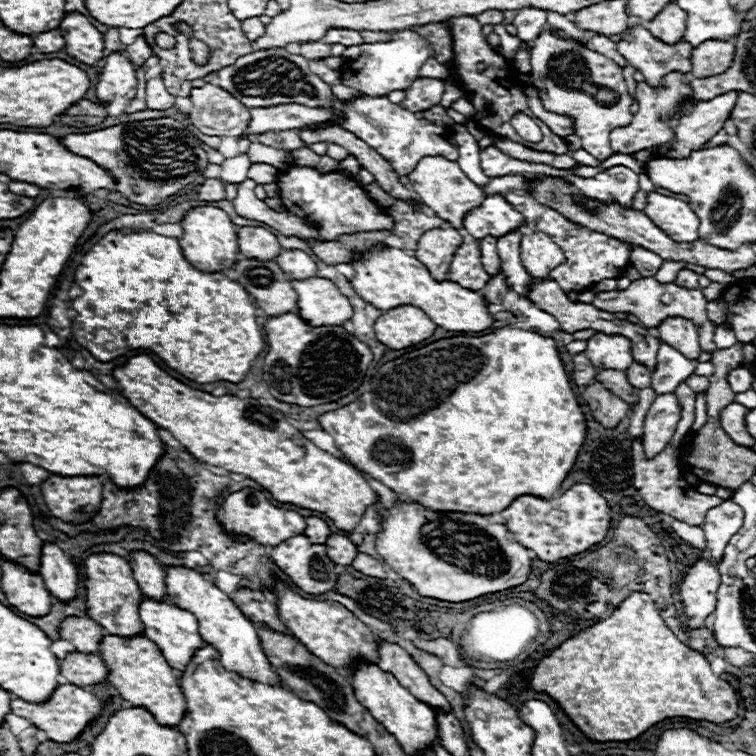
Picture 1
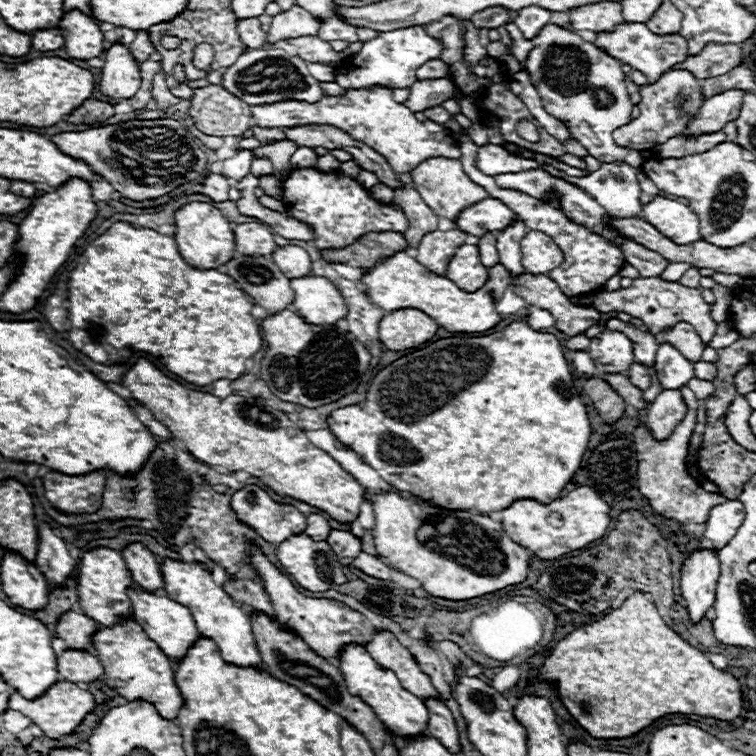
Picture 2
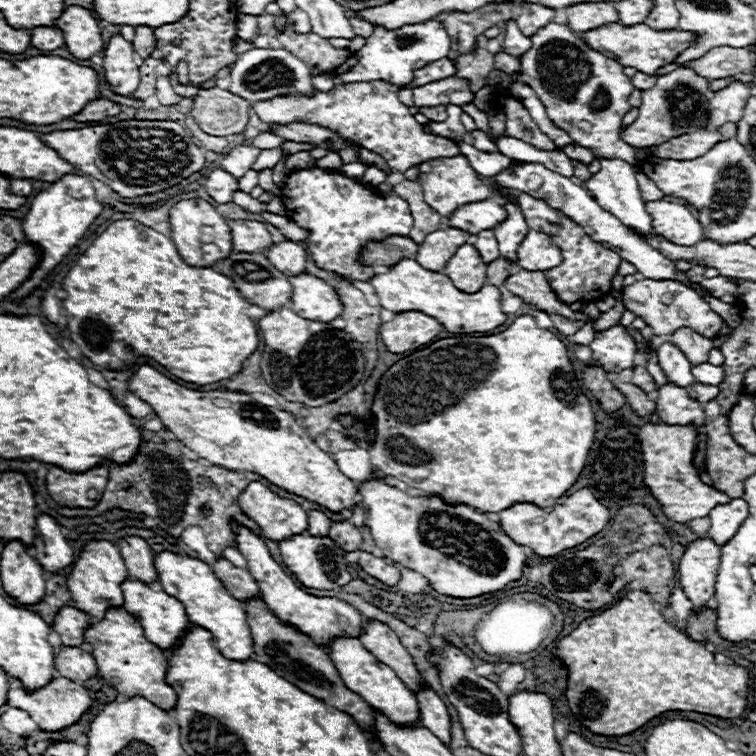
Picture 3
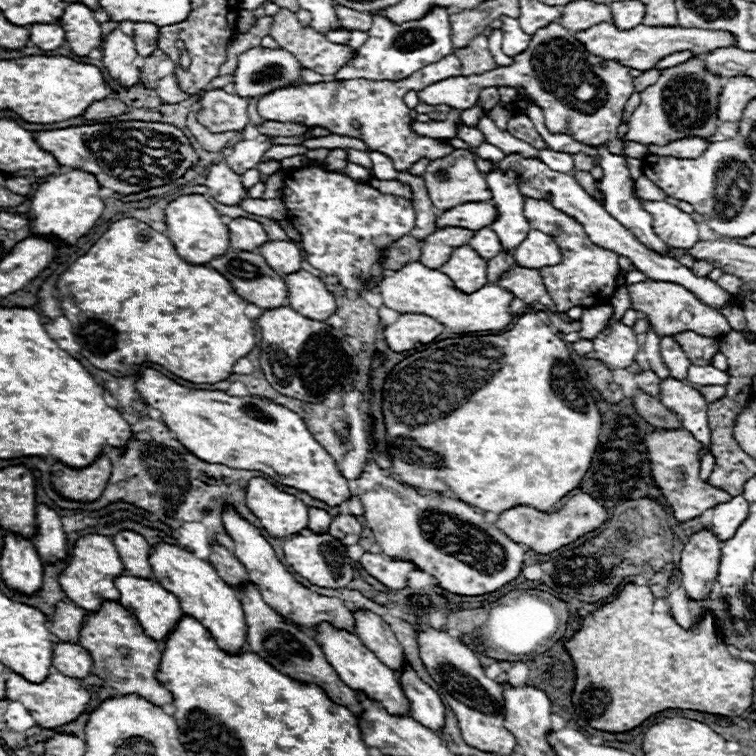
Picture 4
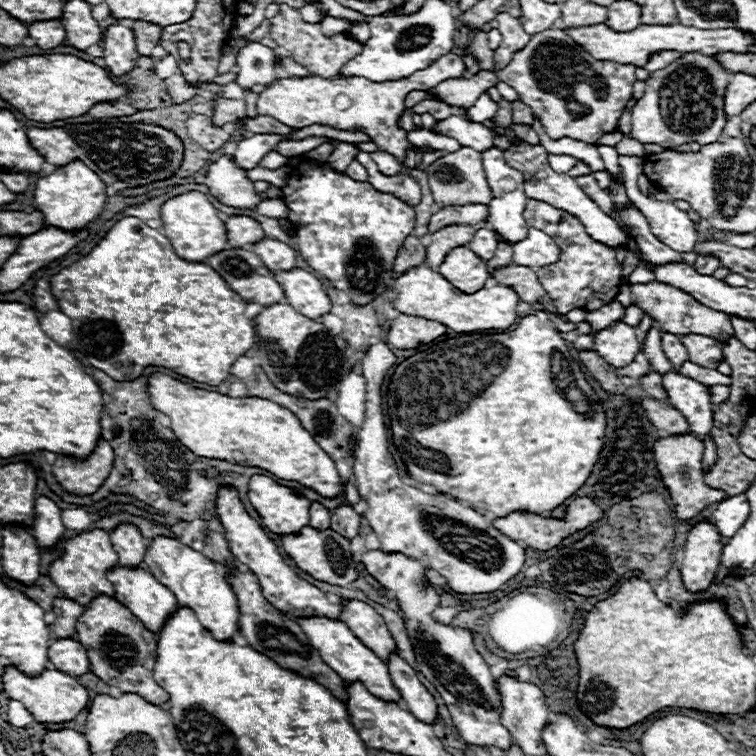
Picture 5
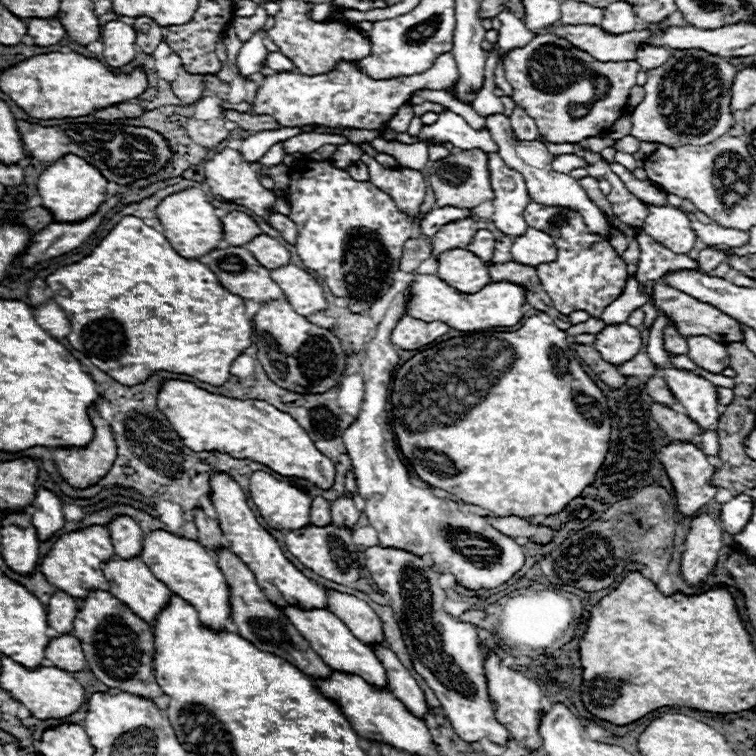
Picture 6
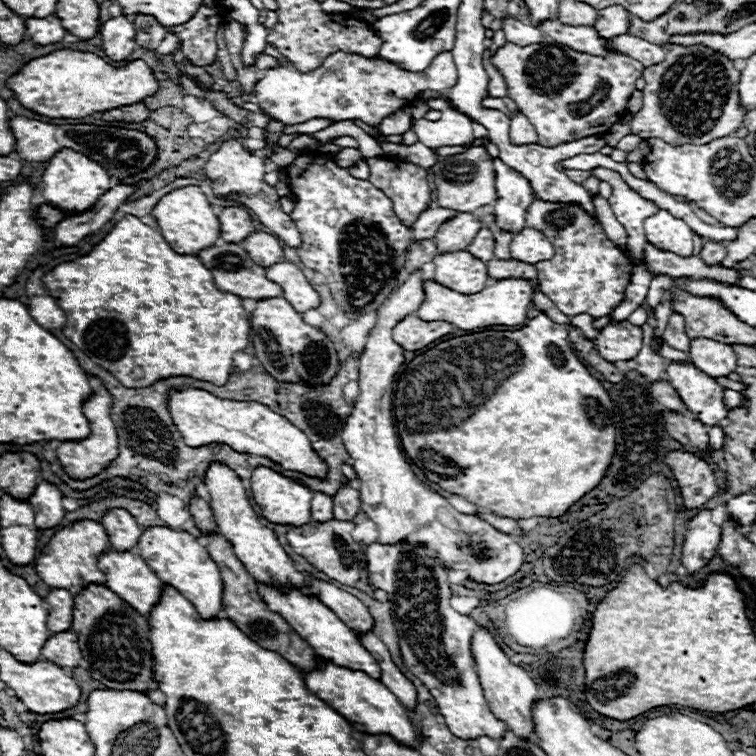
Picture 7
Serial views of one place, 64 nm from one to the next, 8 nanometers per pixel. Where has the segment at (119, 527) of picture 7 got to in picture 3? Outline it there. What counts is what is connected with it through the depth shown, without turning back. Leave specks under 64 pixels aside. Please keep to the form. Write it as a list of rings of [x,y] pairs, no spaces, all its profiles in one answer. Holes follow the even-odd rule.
[[[122,536],[118,540],[118,550],[126,562],[128,576],[134,576],[134,580],[146,580],[146,584],[158,580],[158,572],[154,568],[154,552],[146,540],[138,536]]]

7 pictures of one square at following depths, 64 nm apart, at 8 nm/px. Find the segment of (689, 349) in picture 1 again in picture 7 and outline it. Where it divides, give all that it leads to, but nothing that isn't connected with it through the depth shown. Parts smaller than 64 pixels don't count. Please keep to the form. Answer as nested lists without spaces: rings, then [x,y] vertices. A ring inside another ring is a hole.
[[[694,338],[690,344],[690,358],[712,378],[722,378],[736,370],[734,348],[710,338]]]

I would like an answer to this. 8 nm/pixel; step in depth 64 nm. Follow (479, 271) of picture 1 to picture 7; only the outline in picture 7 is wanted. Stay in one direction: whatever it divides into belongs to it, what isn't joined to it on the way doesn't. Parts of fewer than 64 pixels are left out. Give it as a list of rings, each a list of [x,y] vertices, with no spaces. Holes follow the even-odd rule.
[[[466,250],[458,252],[442,252],[434,258],[436,274],[434,282],[462,292],[462,294],[474,294],[480,292],[488,282],[486,264]]]

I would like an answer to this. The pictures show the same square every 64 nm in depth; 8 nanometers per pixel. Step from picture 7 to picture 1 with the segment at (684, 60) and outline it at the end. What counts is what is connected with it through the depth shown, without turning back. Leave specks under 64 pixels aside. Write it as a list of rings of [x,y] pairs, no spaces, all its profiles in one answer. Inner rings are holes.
[[[682,72],[666,74],[658,88],[654,88],[654,86],[650,86],[646,82],[638,82],[638,86],[636,86],[636,102],[640,104],[640,110],[638,110],[638,114],[634,114],[634,120],[628,126],[616,128],[610,134],[612,148],[616,152],[622,152],[622,154],[632,154],[632,152],[648,150],[652,146],[668,144],[674,138],[676,122],[682,118],[682,116],[678,116],[676,108],[684,100],[684,86],[690,86],[690,80]]]

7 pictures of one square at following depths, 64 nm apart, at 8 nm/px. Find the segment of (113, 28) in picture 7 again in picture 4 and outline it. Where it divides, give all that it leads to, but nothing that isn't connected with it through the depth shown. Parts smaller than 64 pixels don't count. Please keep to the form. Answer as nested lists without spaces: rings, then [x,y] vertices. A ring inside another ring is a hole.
[[[120,28],[112,30],[104,38],[102,52],[104,52],[102,62],[110,78],[114,78],[124,86],[134,86],[138,82],[138,66],[134,64],[138,54],[132,36],[126,36]]]

